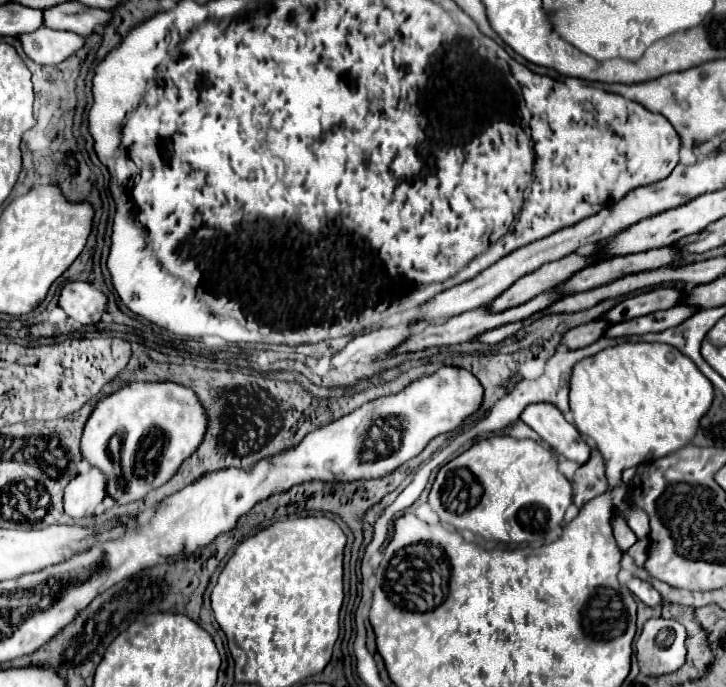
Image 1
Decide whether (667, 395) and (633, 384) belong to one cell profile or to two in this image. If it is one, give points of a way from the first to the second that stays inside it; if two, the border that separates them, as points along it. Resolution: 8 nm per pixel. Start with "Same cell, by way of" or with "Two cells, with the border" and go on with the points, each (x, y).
Same cell, by way of (663, 402)

